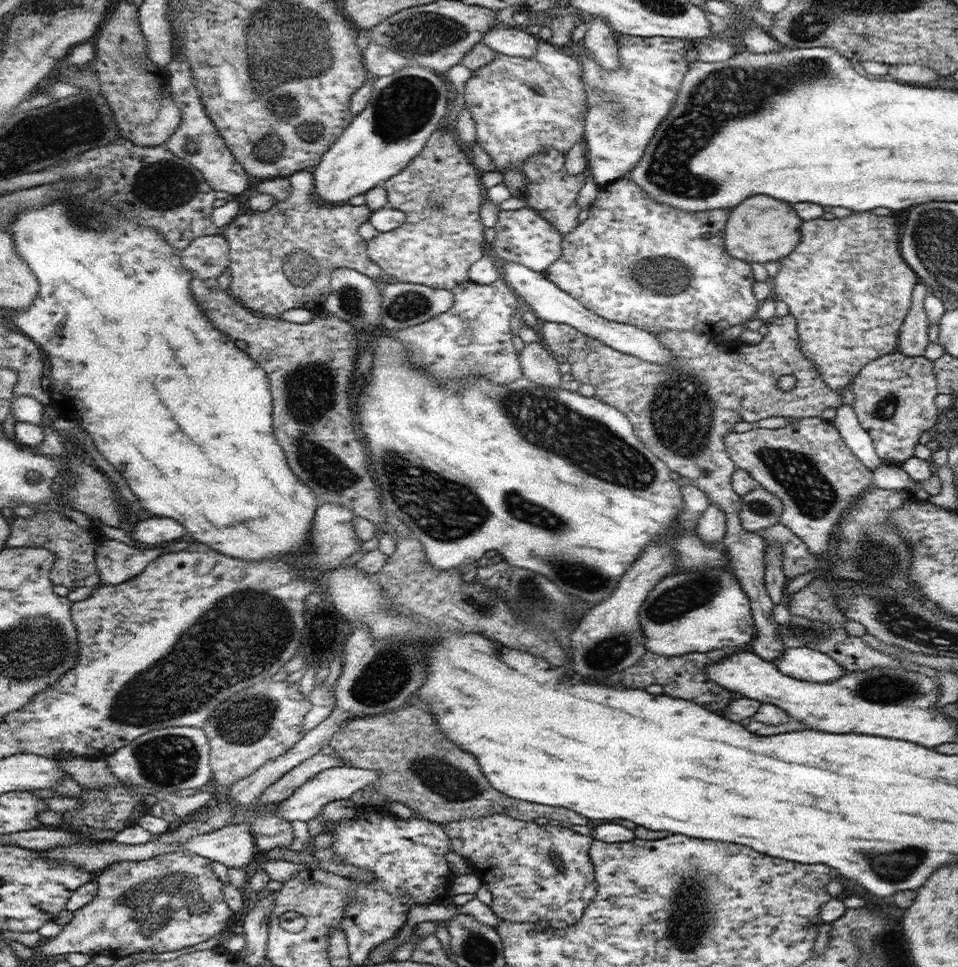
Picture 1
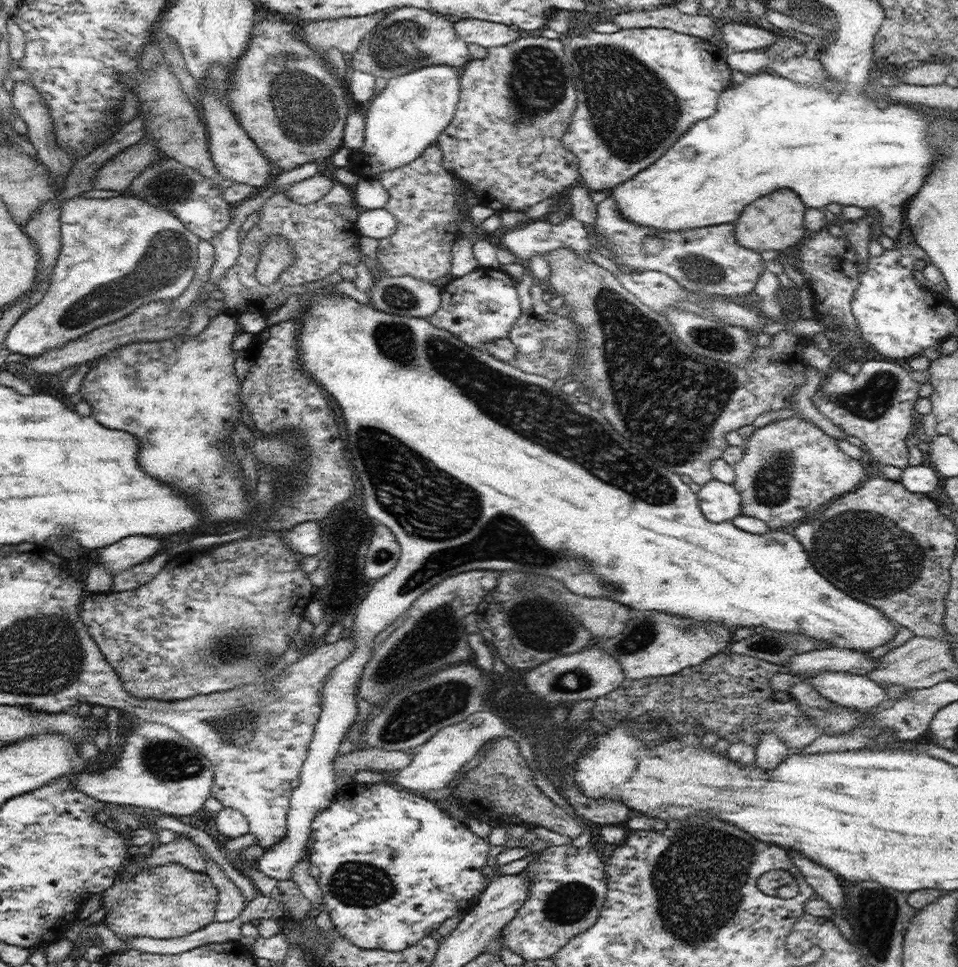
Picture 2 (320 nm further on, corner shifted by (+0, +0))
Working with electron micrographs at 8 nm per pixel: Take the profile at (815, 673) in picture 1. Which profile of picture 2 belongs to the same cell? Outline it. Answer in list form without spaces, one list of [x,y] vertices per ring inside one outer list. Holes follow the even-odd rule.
[[[813,672],[803,677],[822,696],[833,703],[855,710],[871,710],[888,704],[887,692],[882,685],[866,675],[852,672]]]

